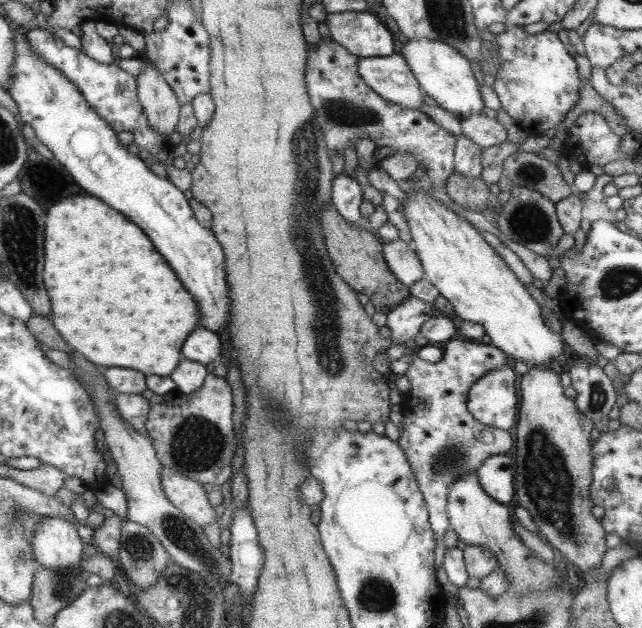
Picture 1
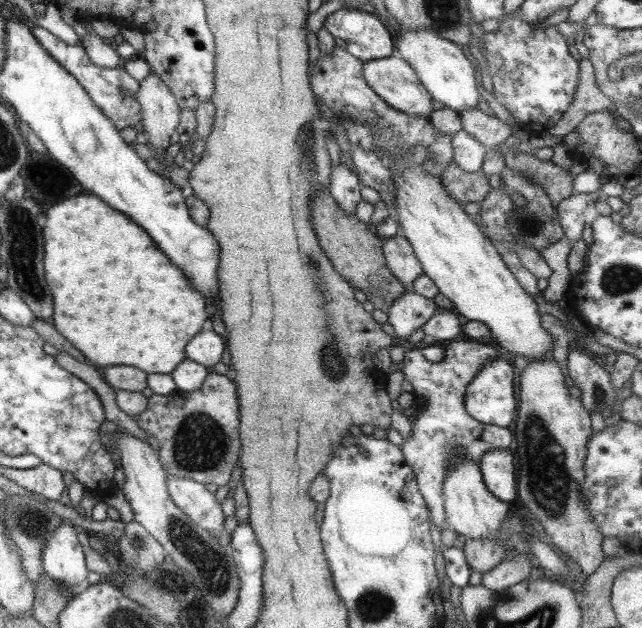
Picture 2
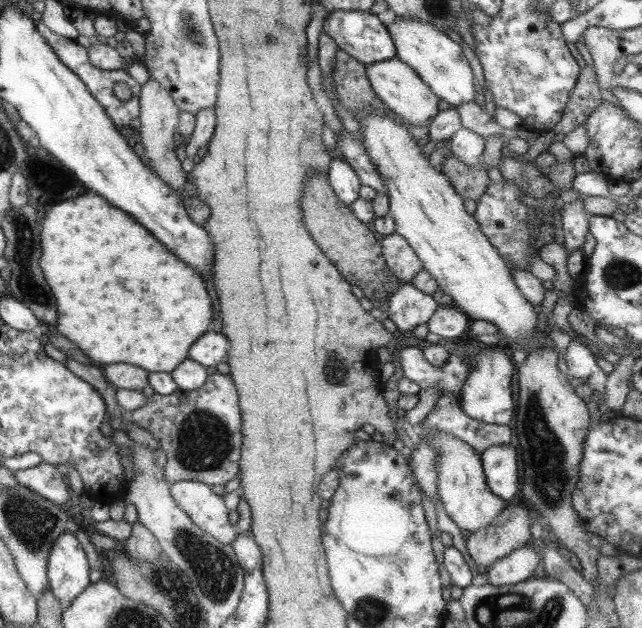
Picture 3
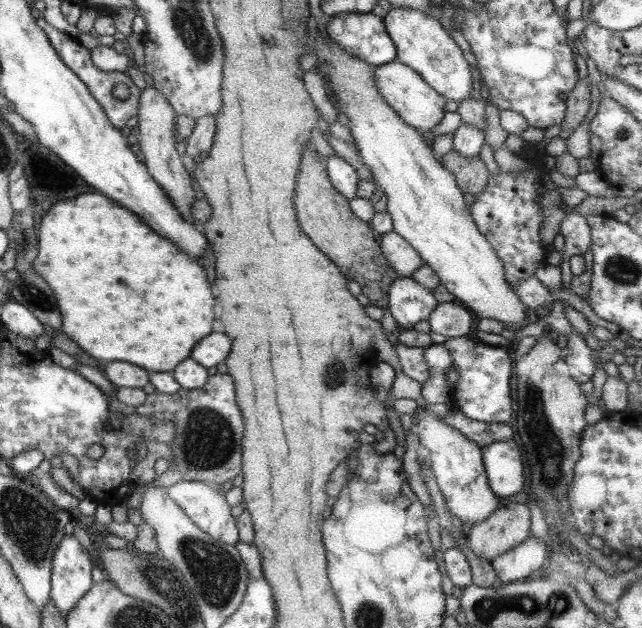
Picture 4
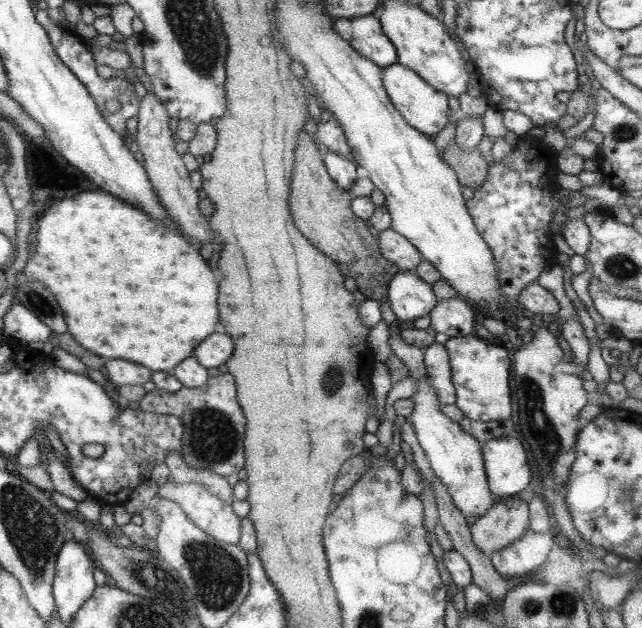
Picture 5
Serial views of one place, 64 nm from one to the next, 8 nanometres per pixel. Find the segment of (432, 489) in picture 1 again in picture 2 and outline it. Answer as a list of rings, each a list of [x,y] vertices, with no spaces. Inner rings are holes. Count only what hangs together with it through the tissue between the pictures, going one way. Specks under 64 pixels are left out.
[[[453,341],[444,349],[443,360],[427,362],[421,354],[420,346],[404,352],[402,373],[404,380],[410,384],[414,405],[425,406],[410,422],[410,439],[403,439],[400,451],[405,462],[412,468],[416,478],[418,491],[424,498],[424,503],[431,516],[430,524],[436,526],[439,532],[446,529],[444,502],[442,497],[442,482],[446,470],[456,456],[466,456],[472,462],[481,460],[487,450],[507,448],[511,444],[511,434],[503,426],[488,426],[471,418],[463,405],[465,388],[473,380],[478,370],[491,358],[503,357],[503,352],[496,346],[475,341]]]

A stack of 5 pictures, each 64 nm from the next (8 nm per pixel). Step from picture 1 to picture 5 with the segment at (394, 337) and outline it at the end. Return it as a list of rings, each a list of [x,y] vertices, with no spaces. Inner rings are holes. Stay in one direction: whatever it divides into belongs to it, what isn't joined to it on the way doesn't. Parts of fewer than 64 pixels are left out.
[[[397,271],[388,285],[387,302],[397,317],[397,326],[408,327],[417,317],[429,315],[437,301],[432,286],[414,273]]]

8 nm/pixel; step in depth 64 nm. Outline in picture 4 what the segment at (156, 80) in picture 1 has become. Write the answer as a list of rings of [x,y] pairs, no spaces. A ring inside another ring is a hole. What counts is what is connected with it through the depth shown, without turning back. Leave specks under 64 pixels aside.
[[[153,85],[144,86],[138,98],[137,142],[144,156],[144,165],[150,177],[163,189],[166,197],[176,206],[178,213],[193,226],[189,214],[192,202],[199,196],[193,187],[190,175],[181,164],[181,155],[176,151],[174,136],[174,121],[176,114],[173,107],[167,102],[165,95],[160,93]]]

